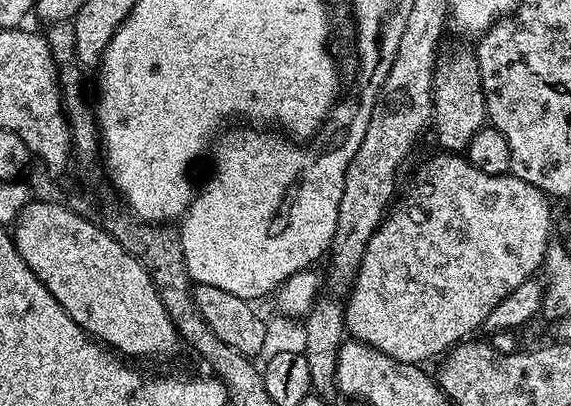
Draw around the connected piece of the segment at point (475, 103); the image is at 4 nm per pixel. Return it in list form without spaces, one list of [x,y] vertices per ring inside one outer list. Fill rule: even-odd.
[[[473,48],[443,52],[434,67],[432,131],[434,129],[434,137],[438,140],[437,148],[461,154],[472,141],[472,135],[476,135],[487,121],[477,52]]]

